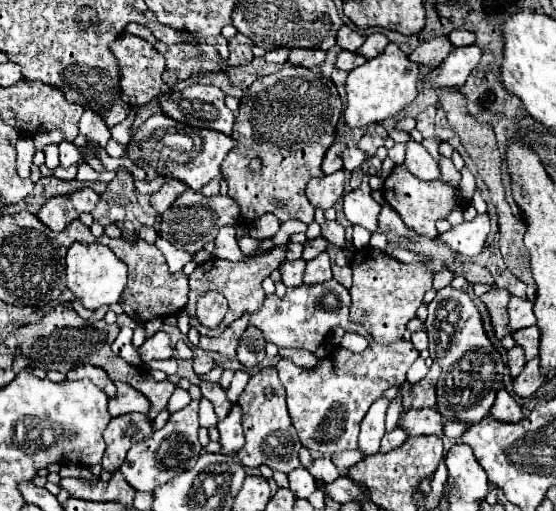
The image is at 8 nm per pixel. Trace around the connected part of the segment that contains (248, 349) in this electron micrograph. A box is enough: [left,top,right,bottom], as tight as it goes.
[237,325,265,369]

